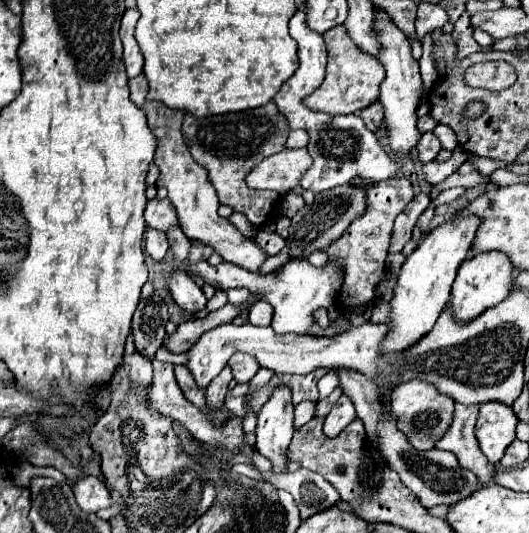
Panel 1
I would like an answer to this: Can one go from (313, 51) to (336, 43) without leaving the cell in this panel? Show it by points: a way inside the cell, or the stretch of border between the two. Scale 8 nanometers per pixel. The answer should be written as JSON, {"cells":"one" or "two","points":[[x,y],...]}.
{"cells":"two","points":[[323,35],[326,49],[328,50],[326,76],[321,87],[315,90],[308,98],[305,98],[305,105]]}

